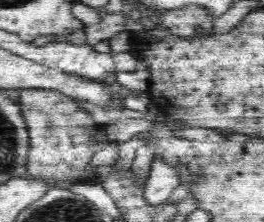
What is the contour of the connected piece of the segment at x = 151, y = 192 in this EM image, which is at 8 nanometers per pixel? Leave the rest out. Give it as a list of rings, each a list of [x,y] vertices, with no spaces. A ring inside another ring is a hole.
[[[153,159],[145,184],[145,200],[153,206],[171,198],[173,191],[181,184],[175,170],[163,159]]]

